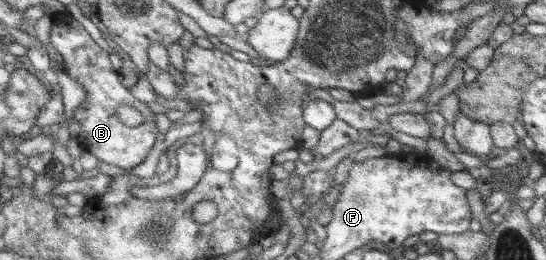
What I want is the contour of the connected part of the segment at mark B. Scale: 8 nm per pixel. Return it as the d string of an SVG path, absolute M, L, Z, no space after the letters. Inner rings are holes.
M66 16L64 22L58 20L56 24L50 25L48 42L62 57L64 74L84 88L83 101L88 100L86 109L81 108L79 104L72 115L72 120L77 122L79 128L77 142L95 156L98 162L112 164L128 171L141 170L141 163L158 132L154 122L155 113L150 111L145 103L132 97L129 88L122 86L117 70L114 70L109 62L109 54L90 39L80 24ZM122 105L139 110L145 115L145 121L140 126L124 126L116 116L116 109Z

